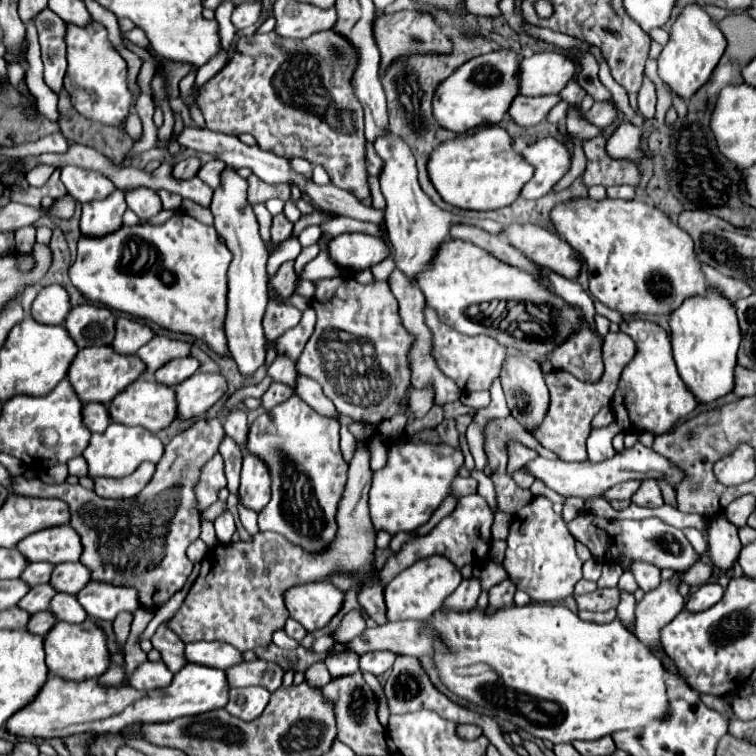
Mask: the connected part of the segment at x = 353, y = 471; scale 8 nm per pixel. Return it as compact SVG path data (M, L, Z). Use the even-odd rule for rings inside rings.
M359 441L357 451L349 463L349 479L343 491L343 497L339 501L339 509L335 515L337 521L337 537L331 543L331 549L327 553L307 553L305 549L299 549L299 545L291 545L283 535L279 533L257 533L249 541L237 541L229 545L215 545L207 551L207 555L201 561L199 577L195 579L193 587L189 589L181 609L169 619L169 629L177 633L177 637L183 643L191 641L223 641L233 645L239 651L255 651L257 647L267 647L271 643L271 637L277 629L283 629L289 613L283 601L283 593L295 585L305 583L319 583L329 581L335 573L367 573L375 571L373 565L373 553L375 553L375 529L369 519L367 509L367 493L371 487L371 469L369 469L369 451L363 441Z

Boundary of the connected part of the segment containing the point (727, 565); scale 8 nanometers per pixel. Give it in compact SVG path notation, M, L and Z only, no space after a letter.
M717 515L711 519L709 527L709 557L713 567L721 571L733 569L741 551L741 543L737 537L737 527L731 525L725 515Z

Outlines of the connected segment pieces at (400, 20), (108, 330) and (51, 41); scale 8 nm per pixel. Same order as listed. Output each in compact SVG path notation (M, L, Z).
M403 9L375 17L375 43L381 53L381 75L393 59L405 57L407 53L451 53L453 49L451 39L441 31L433 15L419 9Z
M85 303L71 309L65 327L79 347L109 345L115 337L115 315L107 307Z
M43 9L35 17L35 27L39 33L41 59L45 65L45 83L53 89L55 95L59 95L63 91L63 77L67 71L65 41L63 41L67 25L53 11Z

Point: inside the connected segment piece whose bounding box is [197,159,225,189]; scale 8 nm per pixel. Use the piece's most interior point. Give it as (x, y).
(210, 172)

